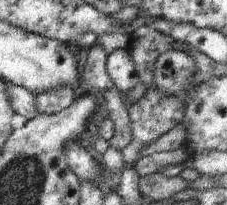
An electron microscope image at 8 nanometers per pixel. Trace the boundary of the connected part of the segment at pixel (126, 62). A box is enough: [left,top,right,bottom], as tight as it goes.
[106,49,139,94]

